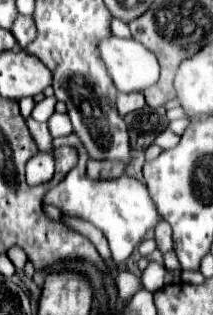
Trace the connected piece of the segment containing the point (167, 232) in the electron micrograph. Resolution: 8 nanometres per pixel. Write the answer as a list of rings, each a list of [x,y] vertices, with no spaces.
[[[160,219],[158,221],[158,225],[156,225],[156,243],[158,243],[158,249],[164,253],[164,251],[170,251],[172,249],[172,229],[170,229],[170,225],[164,221],[164,219]]]

